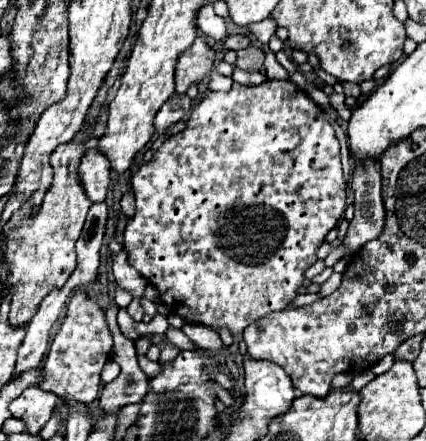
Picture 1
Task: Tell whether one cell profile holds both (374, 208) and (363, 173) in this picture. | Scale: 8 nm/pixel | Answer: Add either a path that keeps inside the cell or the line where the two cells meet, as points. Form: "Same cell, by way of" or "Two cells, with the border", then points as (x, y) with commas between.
Same cell, by way of (361, 201)

